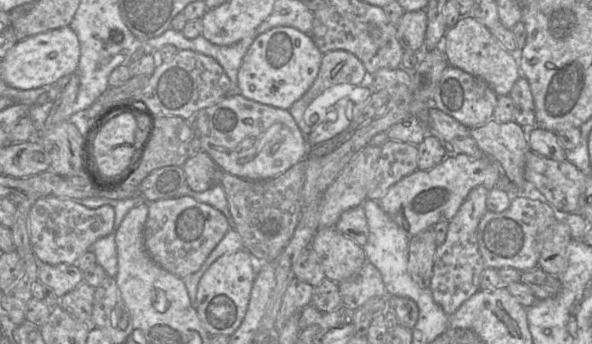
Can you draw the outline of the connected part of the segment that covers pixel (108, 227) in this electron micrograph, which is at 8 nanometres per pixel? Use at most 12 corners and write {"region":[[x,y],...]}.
{"region":[[41,197],[29,213],[40,262],[74,264],[112,231],[113,207]]}

